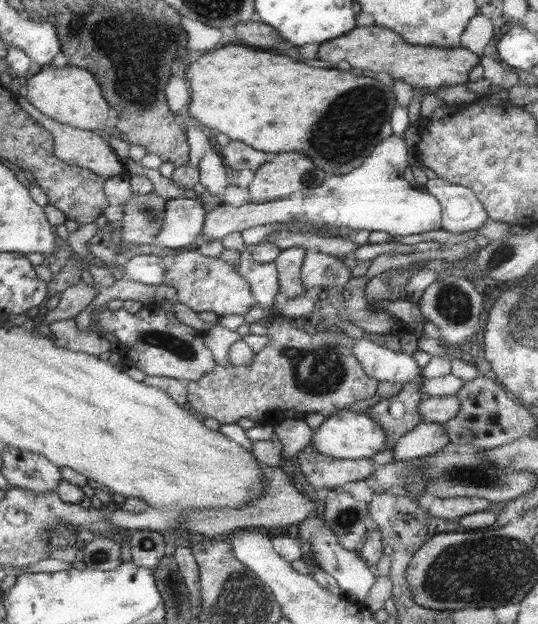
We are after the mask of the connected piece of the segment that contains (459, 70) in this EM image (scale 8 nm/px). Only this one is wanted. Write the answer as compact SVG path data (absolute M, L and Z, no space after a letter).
M357 26L341 35L339 39L331 39L331 43L317 45L317 59L327 63L345 61L353 69L362 74L385 72L397 80L401 79L421 94L431 94L439 87L465 83L469 71L479 61L479 56L466 48L439 48L435 45L419 45L406 43L397 32L389 31L387 27Z

